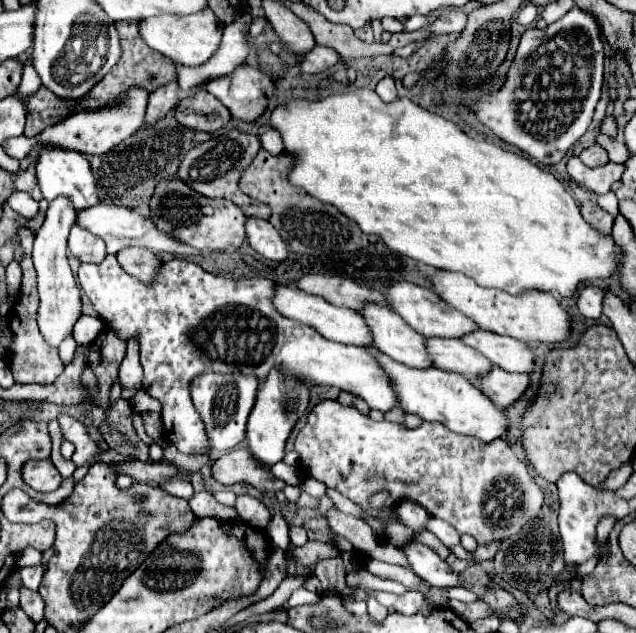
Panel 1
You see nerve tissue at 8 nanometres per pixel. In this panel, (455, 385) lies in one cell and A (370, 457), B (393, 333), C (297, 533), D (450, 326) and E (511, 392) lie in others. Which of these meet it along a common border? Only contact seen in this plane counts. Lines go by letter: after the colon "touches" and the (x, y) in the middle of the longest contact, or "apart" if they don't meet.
A: touches (458, 432)
B: touches (397, 361)
C: apart
D: apart
E: touches (487, 396)

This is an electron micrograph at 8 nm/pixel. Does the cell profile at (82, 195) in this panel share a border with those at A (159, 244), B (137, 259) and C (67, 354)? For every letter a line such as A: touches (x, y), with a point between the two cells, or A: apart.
A: touches (88, 207)
B: apart
C: apart

